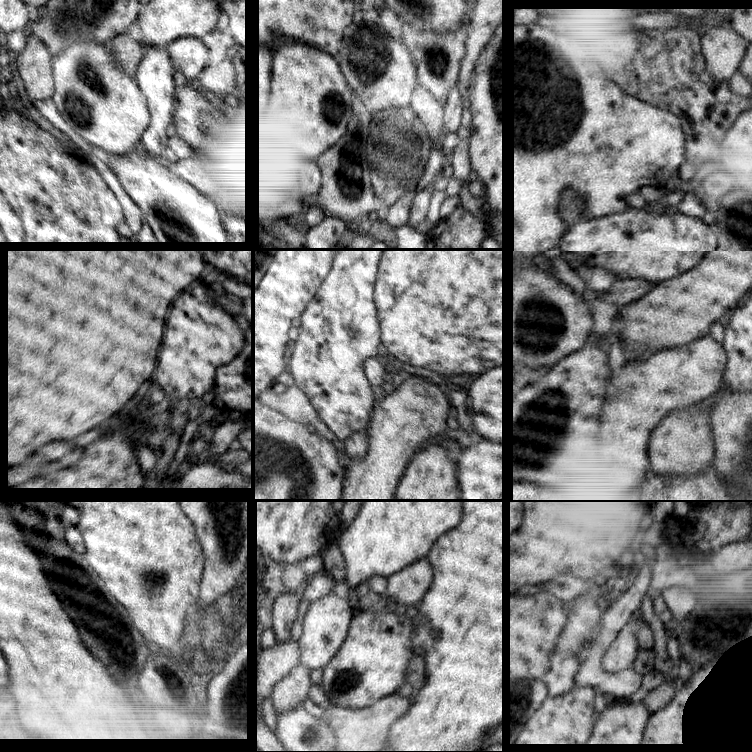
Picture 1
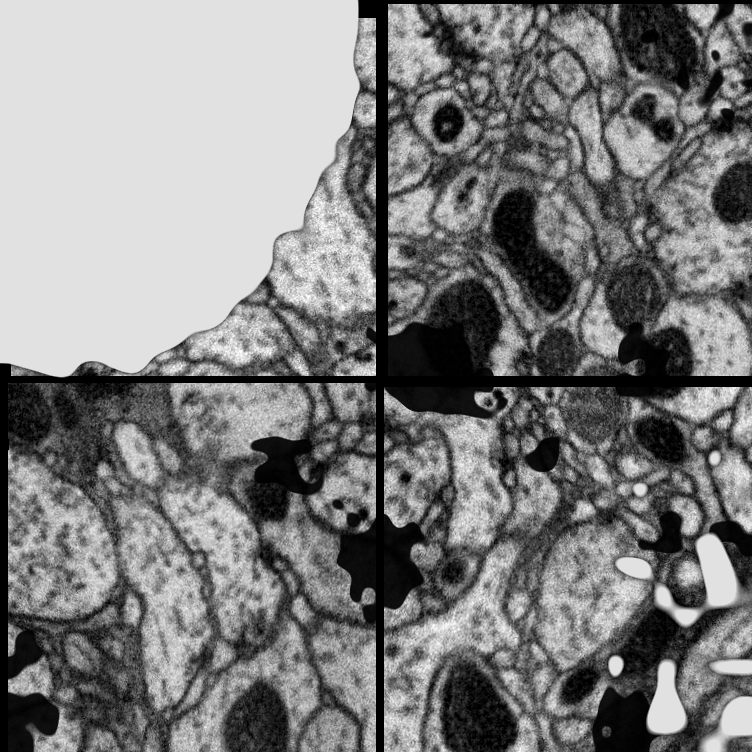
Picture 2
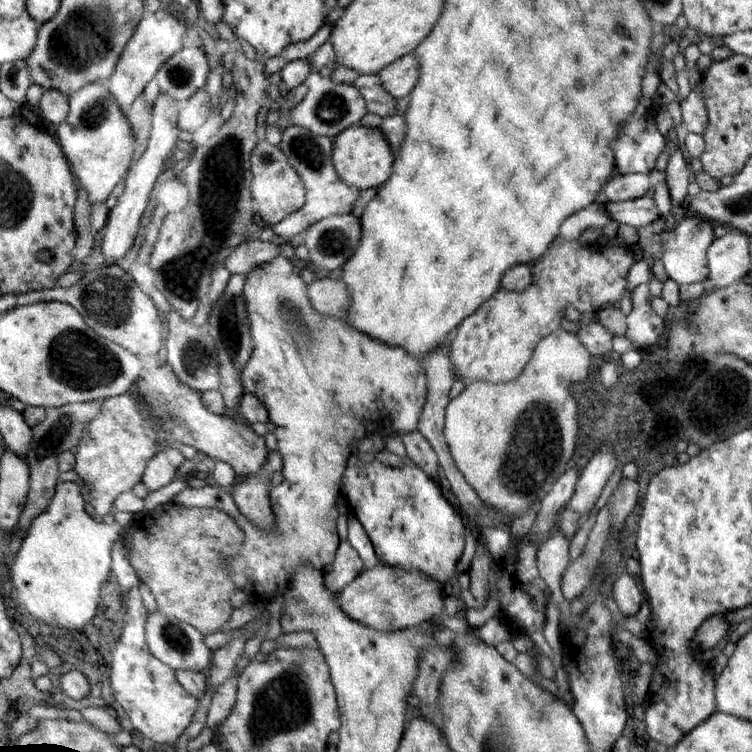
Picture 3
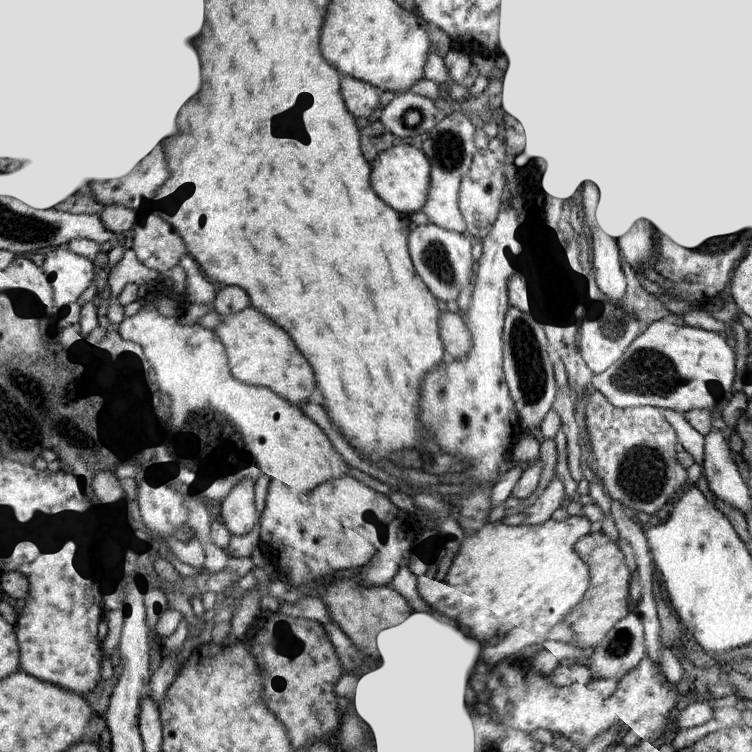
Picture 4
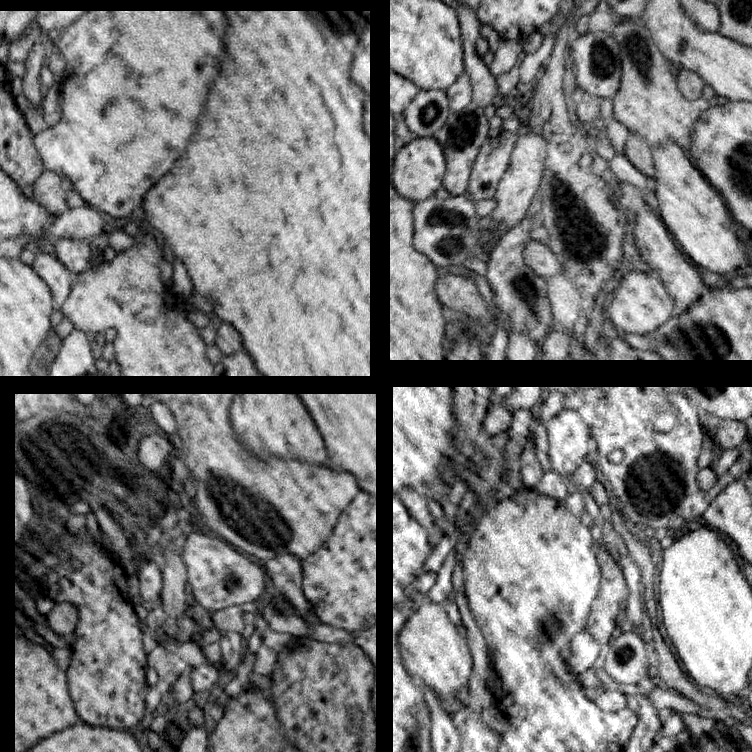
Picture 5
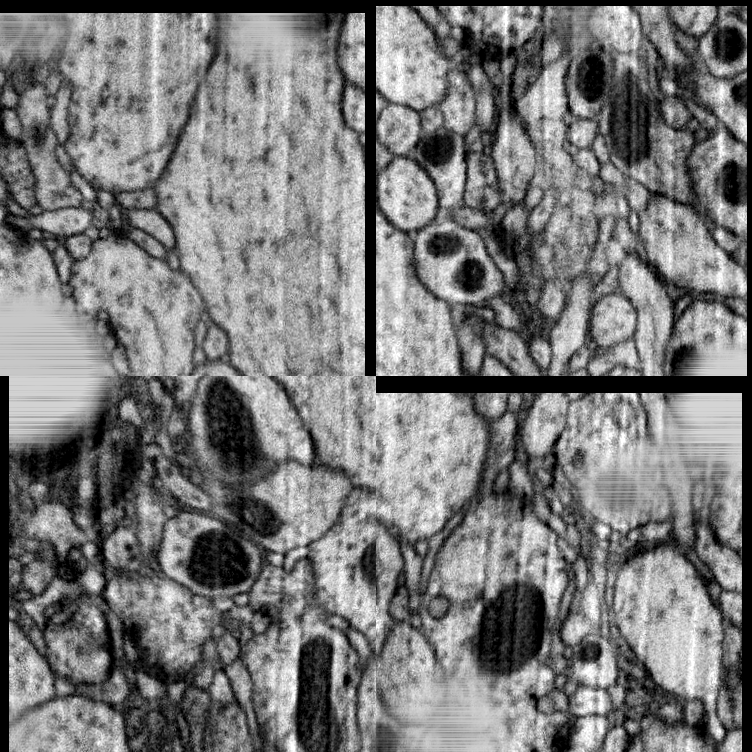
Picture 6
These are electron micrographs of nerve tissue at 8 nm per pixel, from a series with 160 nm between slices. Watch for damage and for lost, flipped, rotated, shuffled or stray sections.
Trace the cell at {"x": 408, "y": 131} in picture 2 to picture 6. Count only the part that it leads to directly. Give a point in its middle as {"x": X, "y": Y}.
{"x": 407, "y": 198}

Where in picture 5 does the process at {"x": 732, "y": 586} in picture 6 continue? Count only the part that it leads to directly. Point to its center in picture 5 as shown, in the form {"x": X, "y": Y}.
{"x": 730, "y": 513}

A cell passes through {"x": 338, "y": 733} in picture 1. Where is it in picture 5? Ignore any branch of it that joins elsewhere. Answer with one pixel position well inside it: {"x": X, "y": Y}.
{"x": 464, "y": 131}

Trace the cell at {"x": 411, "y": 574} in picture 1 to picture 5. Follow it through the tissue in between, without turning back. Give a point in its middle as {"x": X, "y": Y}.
{"x": 398, "y": 92}

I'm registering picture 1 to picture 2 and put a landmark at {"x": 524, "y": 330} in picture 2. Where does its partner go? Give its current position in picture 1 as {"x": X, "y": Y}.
{"x": 463, "y": 86}

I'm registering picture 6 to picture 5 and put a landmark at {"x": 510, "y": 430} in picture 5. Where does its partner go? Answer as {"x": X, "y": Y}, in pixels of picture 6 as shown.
{"x": 490, "y": 431}

